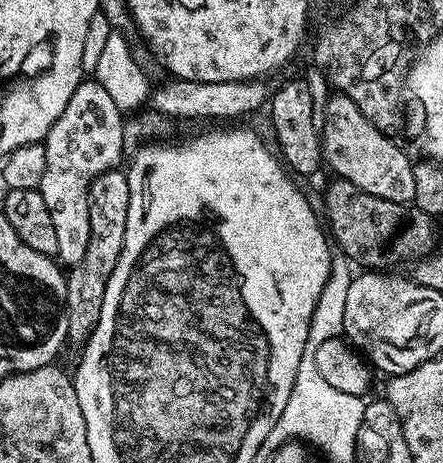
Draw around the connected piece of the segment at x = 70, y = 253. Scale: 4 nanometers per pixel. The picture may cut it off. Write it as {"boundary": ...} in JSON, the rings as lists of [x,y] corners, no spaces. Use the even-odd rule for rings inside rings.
{"boundary":[[[83,79],[75,87],[75,95],[63,107],[63,115],[55,119],[43,142],[47,151],[47,171],[40,183],[43,200],[55,227],[55,244],[59,247],[56,260],[62,266],[83,263],[87,243],[91,243],[89,188],[99,175],[118,168],[125,153],[125,121],[123,110],[115,107],[111,95],[95,79]]]}

